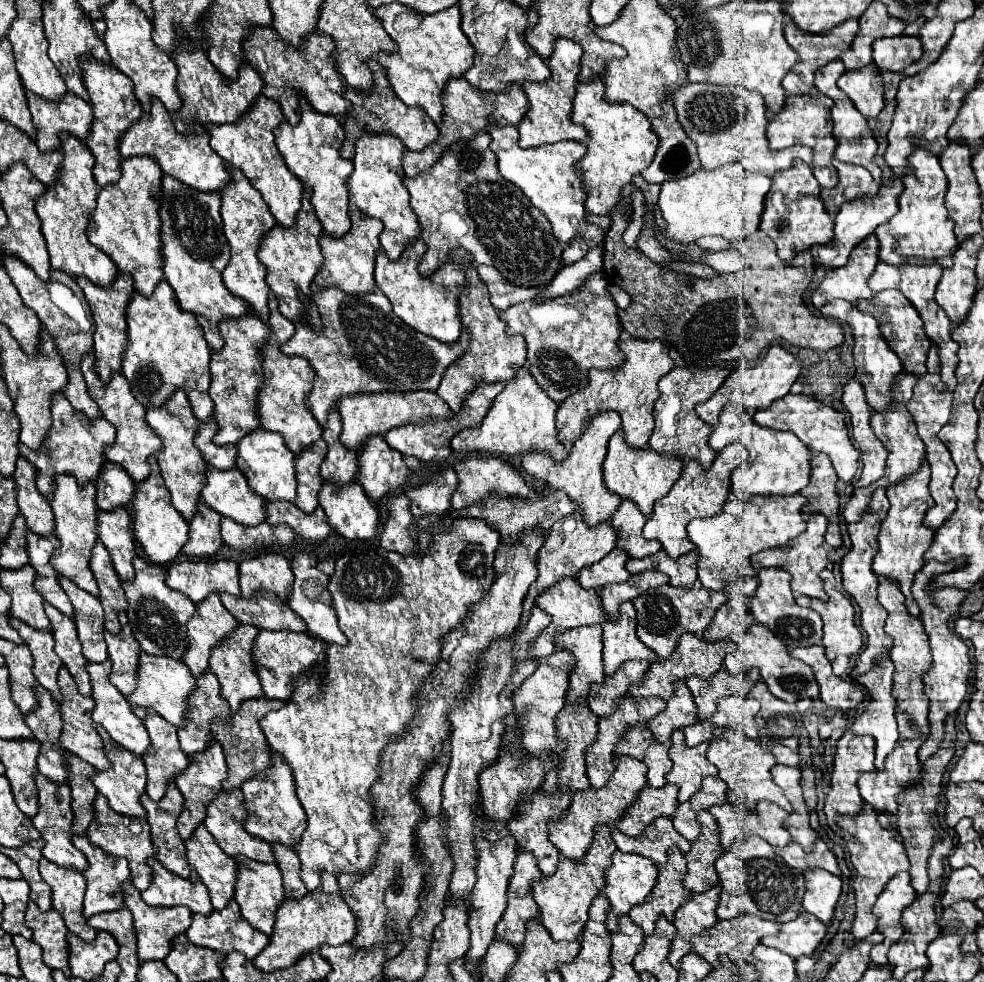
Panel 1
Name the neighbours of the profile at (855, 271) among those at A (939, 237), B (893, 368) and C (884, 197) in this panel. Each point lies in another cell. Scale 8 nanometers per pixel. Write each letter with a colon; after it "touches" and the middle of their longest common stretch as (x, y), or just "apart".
A: touches (878, 245)
B: touches (836, 299)
C: touches (850, 253)

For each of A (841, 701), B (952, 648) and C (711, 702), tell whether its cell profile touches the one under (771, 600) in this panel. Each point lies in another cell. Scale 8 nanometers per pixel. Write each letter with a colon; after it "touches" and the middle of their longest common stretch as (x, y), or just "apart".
A: touches (805, 646)
B: apart
C: apart

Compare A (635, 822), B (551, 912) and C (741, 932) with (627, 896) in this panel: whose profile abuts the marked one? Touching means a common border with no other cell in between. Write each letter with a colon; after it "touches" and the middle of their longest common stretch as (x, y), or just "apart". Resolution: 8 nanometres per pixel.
A: apart
B: touches (606, 869)
C: apart

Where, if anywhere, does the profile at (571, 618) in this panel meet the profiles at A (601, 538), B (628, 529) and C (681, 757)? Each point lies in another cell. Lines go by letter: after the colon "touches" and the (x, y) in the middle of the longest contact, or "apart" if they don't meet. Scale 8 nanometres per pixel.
A: touches (551, 587)
B: apart
C: apart

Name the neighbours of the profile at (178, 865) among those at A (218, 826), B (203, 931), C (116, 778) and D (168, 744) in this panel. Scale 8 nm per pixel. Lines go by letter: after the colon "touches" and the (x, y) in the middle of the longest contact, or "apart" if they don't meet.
A: apart
B: apart
C: touches (143, 806)
D: touches (161, 798)

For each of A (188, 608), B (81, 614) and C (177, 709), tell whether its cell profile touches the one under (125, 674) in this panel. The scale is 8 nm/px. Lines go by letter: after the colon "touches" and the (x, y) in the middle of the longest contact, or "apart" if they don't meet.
A: touches (132, 632)
B: touches (106, 645)
C: touches (137, 675)

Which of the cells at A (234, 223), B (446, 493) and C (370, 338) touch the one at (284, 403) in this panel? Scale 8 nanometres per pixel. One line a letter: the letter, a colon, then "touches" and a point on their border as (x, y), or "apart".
A: touches (268, 309)
B: apart
C: touches (311, 367)

